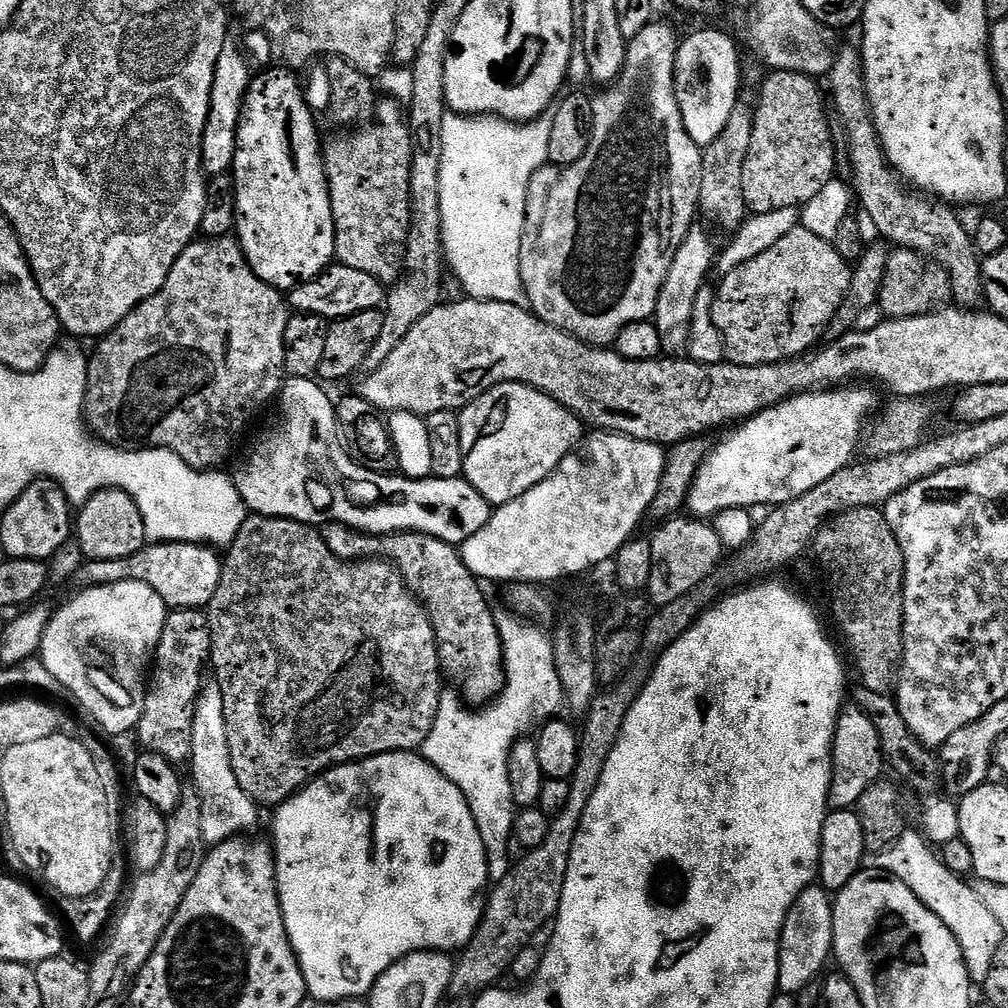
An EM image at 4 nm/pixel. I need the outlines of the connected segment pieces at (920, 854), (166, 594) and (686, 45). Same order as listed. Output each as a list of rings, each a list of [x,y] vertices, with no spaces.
[[[917,831],[904,832],[889,848],[884,848],[876,856],[875,867],[891,875],[896,875],[921,900],[927,908],[954,934],[958,946],[964,955],[964,962],[968,967],[968,974],[973,981],[982,982],[990,970],[992,961],[997,957],[996,950],[1000,946],[1000,939],[1005,939],[1006,933],[1002,926],[994,919],[994,914],[978,902],[972,888],[963,884],[961,877],[952,872],[944,864],[941,857],[931,852],[928,840]]]
[[[152,542],[149,543],[147,546],[141,547],[139,550],[137,550],[137,552],[135,552],[135,554],[133,554],[133,556],[127,556],[126,558],[118,558],[117,560],[108,560],[108,566],[90,566],[90,568],[88,568],[88,572],[86,572],[86,570],[82,570],[82,571],[84,571],[84,574],[90,574],[90,572],[92,572],[94,576],[98,576],[98,570],[102,568],[104,572],[108,572],[108,574],[110,574],[110,584],[112,584],[112,578],[114,578],[114,574],[116,574],[116,584],[117,584],[118,572],[120,572],[120,574],[128,574],[128,566],[130,566],[130,574],[132,574],[132,572],[136,572],[136,580],[138,582],[142,582],[146,586],[150,586],[150,590],[154,590],[154,594],[158,594],[160,596],[160,599],[164,601],[165,605],[167,605],[169,609],[172,610],[183,610],[185,608],[195,608],[197,610],[203,609],[207,600],[210,598],[212,591],[214,590],[215,582],[216,579],[218,578],[219,564],[221,557],[217,555],[217,553],[213,551],[211,547],[201,546],[200,544],[173,544],[171,542]]]
[[[696,32],[679,41],[676,61],[680,70],[678,76],[673,76],[678,80],[673,93],[686,134],[701,146],[715,145],[716,139],[725,135],[728,119],[736,108],[736,91],[740,88],[736,46],[724,32]]]

